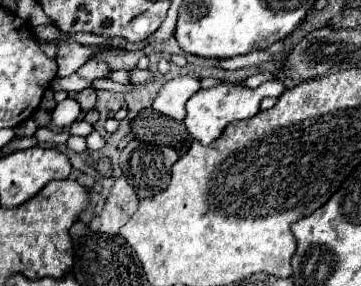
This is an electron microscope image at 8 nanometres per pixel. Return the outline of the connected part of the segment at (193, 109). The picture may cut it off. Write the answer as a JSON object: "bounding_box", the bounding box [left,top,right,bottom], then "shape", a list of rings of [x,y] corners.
{"bounding_box":[185,81,285,145],"shape":[[[267,81],[259,85],[257,89],[249,89],[241,83],[221,83],[211,89],[201,89],[187,103],[185,125],[189,133],[193,135],[193,139],[197,139],[203,145],[209,145],[221,135],[221,129],[225,129],[227,123],[237,119],[251,119],[259,111],[259,103],[263,97],[279,97],[283,91],[285,91],[285,85],[281,81]]]}

